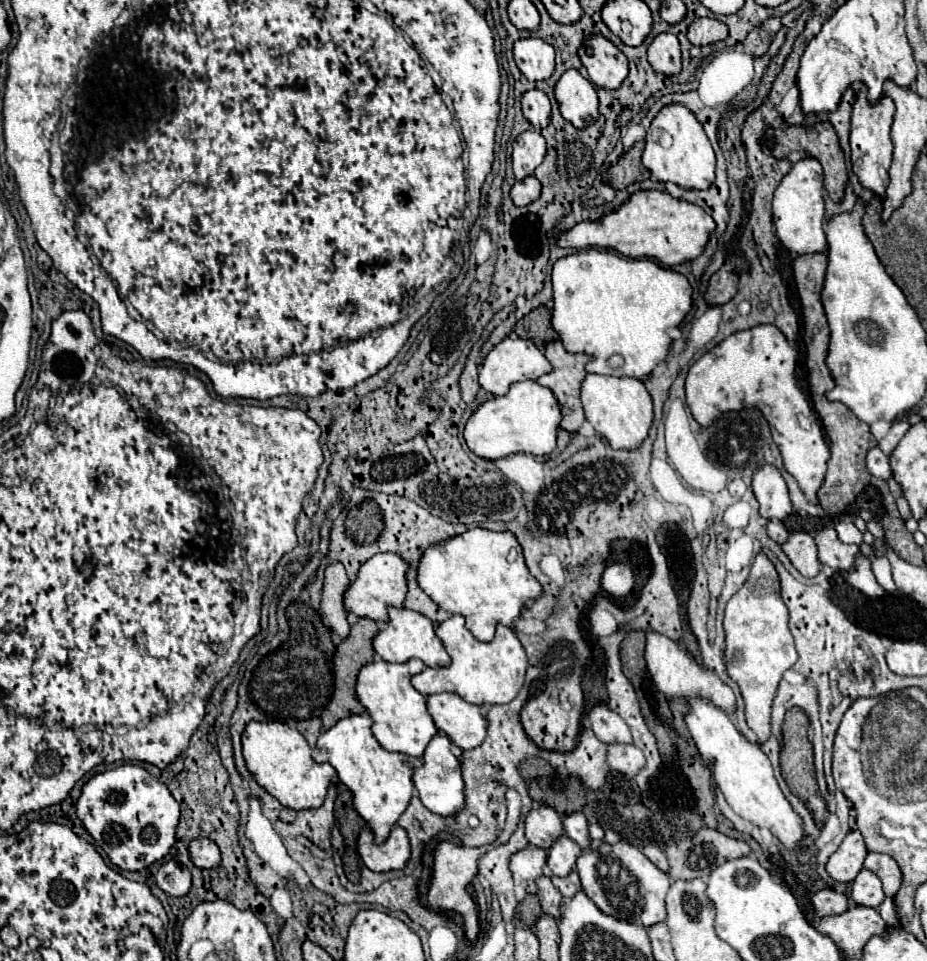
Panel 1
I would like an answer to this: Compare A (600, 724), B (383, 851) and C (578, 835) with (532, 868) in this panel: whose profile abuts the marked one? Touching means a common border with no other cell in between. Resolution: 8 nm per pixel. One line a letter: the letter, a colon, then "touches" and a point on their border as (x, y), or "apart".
A: apart
B: apart
C: apart

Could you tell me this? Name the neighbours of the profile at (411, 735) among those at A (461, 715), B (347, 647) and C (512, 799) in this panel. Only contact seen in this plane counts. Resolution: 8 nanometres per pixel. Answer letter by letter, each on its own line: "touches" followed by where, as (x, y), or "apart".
A: touches (430, 715)
B: touches (355, 684)
C: apart

